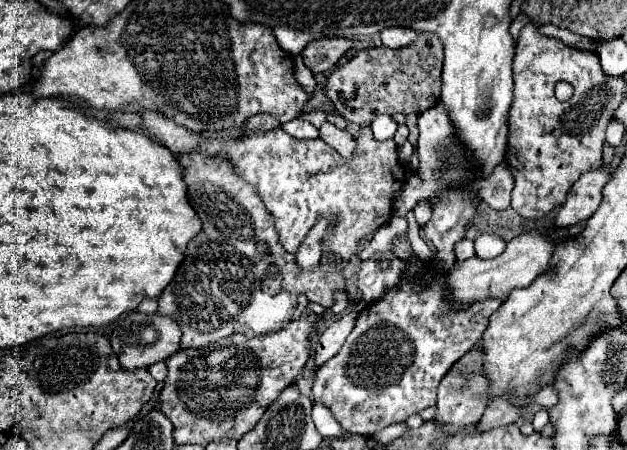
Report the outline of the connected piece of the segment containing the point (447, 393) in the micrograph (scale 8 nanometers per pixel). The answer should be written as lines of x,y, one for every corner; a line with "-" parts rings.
471,349
465,357
461,357
451,371
443,377
439,383
439,399
437,399
437,411
433,415
435,425
445,427
447,433
457,433
461,427
477,423
483,415
483,409
487,407
487,387
485,387
485,375
481,367
481,349

